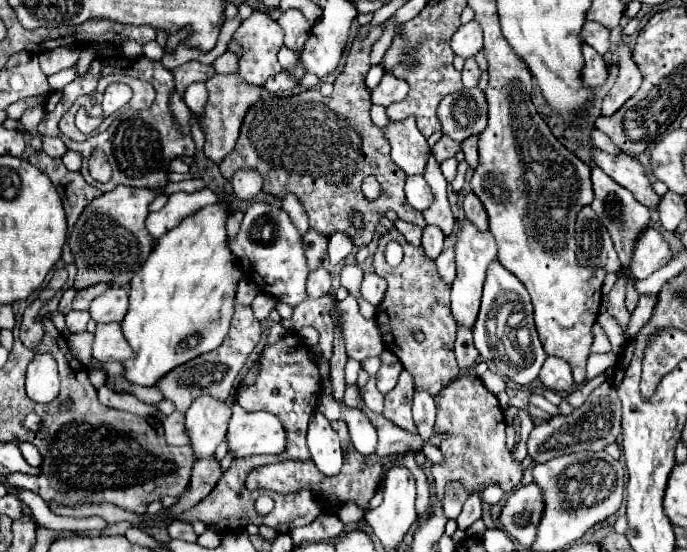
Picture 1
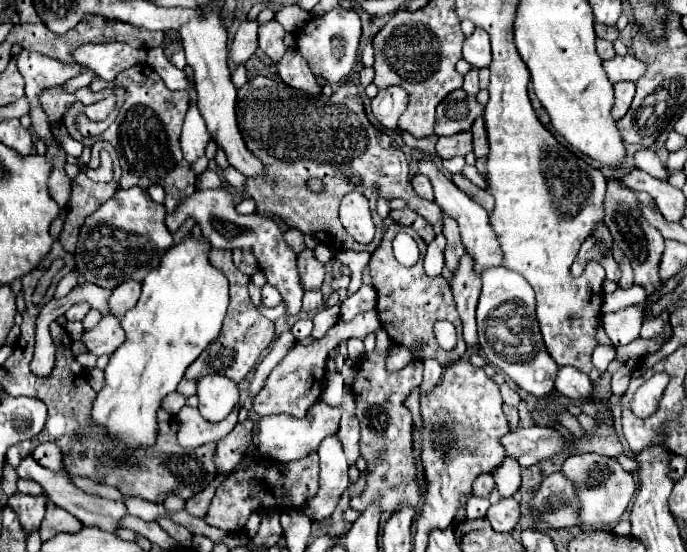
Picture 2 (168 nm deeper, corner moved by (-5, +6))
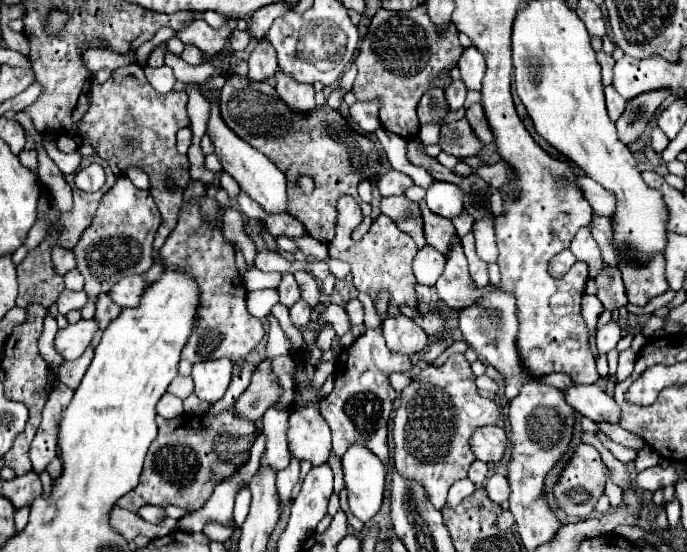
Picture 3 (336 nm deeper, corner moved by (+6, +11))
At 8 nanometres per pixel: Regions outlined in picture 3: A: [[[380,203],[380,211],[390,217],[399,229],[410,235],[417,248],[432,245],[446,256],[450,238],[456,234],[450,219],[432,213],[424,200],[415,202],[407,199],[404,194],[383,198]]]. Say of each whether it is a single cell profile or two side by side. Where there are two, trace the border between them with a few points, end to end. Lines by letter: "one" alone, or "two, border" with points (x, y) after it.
A: two, border (418, 202), (423, 224), (423, 236), (426, 243)

